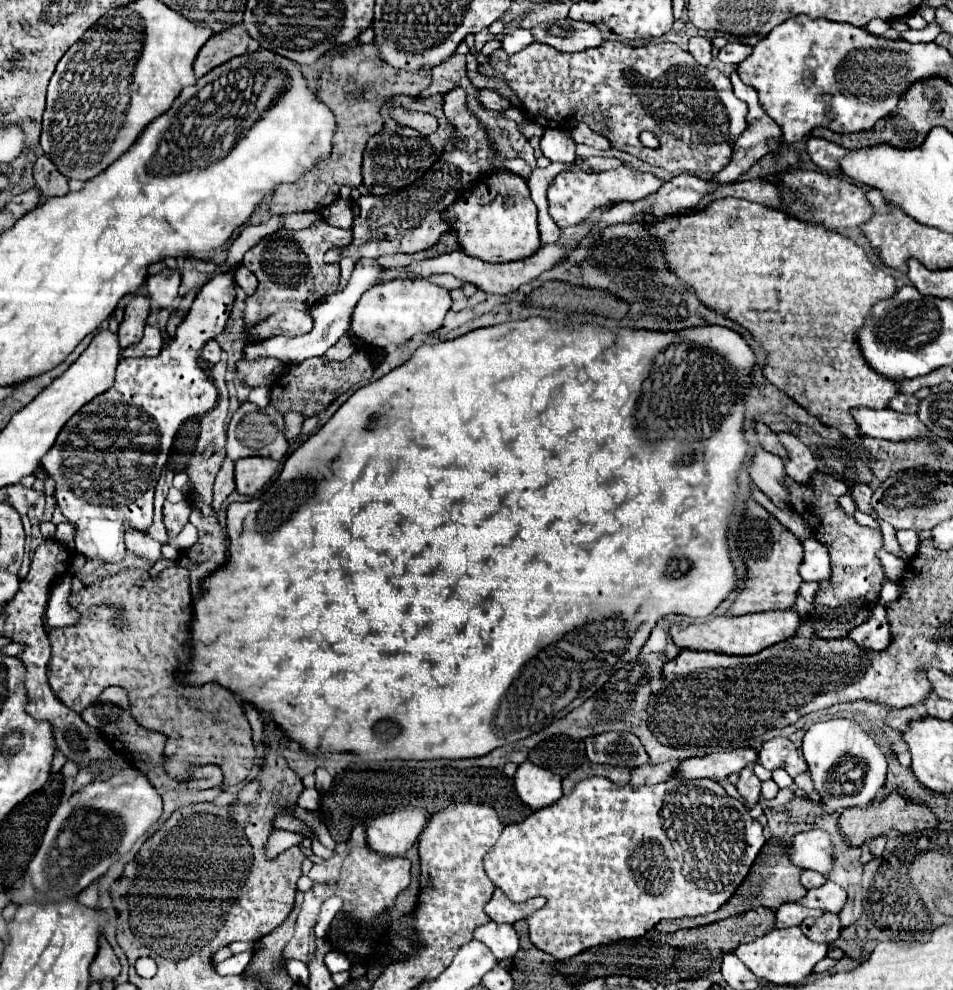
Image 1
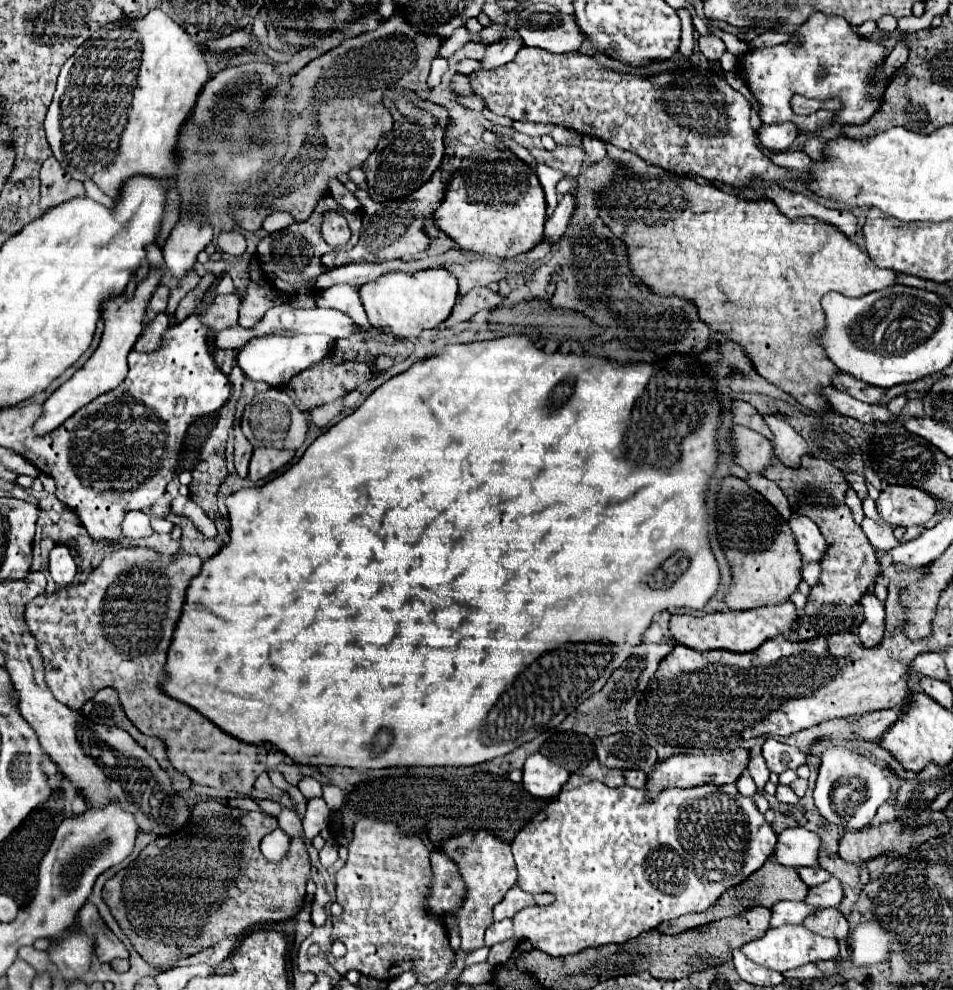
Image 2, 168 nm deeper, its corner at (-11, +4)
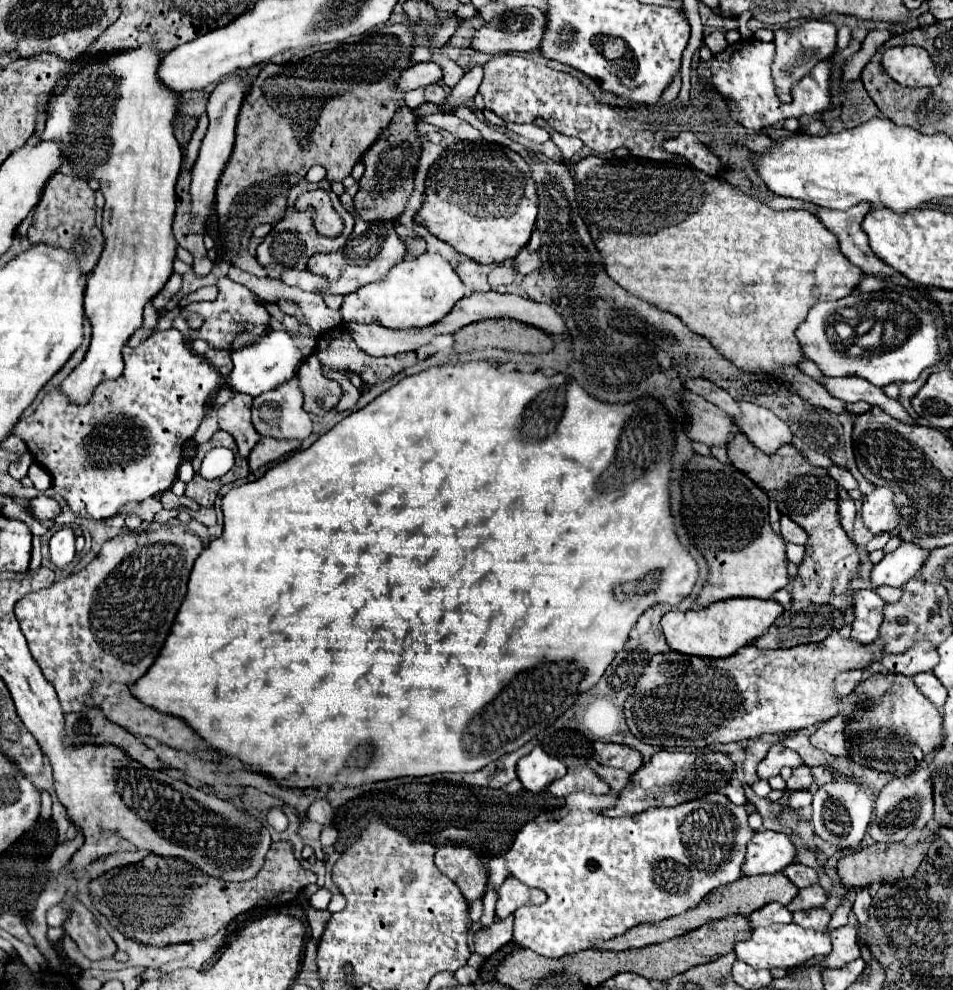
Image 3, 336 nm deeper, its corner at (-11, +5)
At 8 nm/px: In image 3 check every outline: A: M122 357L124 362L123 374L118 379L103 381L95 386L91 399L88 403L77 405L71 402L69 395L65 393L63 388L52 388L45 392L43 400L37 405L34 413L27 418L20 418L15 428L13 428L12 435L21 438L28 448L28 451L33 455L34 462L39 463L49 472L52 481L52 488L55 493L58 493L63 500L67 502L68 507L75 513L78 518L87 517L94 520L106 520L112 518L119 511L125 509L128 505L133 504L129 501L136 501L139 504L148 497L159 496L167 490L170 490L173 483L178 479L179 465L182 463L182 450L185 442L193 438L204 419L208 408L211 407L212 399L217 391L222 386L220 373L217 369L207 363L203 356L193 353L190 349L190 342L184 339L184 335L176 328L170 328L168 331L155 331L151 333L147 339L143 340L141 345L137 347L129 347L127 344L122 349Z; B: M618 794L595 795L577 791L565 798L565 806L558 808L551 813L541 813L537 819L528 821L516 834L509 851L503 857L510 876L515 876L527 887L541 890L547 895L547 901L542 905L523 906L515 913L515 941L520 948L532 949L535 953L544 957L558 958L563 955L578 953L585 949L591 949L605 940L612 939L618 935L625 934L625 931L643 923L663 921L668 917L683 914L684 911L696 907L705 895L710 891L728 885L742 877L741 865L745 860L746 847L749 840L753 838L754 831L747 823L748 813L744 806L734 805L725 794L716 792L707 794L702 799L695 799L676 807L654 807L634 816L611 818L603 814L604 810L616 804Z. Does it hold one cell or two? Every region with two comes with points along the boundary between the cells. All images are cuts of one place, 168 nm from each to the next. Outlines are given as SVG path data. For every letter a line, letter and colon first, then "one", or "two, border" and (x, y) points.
A: one
B: one

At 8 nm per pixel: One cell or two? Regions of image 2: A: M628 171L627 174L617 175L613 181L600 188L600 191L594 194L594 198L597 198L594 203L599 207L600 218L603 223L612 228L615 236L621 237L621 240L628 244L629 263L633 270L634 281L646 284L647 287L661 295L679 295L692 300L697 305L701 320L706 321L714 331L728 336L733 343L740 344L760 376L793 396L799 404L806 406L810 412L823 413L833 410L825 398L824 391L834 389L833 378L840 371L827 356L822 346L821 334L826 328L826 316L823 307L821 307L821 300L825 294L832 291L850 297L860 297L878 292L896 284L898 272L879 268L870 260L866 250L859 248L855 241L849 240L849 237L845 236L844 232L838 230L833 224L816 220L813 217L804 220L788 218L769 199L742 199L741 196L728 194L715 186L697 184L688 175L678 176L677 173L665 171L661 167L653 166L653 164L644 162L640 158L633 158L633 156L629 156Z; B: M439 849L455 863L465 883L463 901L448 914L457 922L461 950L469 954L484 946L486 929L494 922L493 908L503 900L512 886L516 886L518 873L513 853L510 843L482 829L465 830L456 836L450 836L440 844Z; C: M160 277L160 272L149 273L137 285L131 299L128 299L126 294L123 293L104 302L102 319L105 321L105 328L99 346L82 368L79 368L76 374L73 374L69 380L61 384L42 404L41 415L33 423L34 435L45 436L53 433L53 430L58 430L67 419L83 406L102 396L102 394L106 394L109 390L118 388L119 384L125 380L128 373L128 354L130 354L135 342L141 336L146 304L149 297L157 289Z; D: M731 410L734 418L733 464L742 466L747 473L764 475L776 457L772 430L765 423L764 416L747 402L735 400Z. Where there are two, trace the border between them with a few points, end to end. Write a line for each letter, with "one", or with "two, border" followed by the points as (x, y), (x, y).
A: one
B: one
C: one
D: two, border (734, 425), (746, 426), (764, 435), (771, 441)

